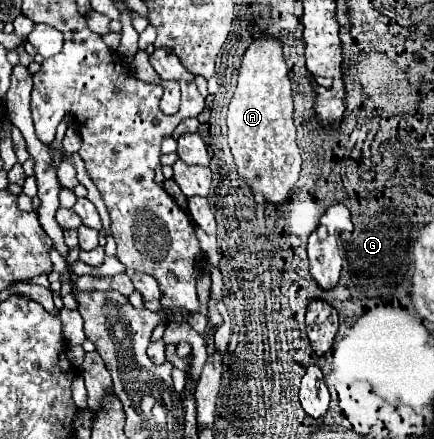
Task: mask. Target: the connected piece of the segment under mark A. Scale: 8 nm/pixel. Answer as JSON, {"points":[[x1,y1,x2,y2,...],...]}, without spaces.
{"points":[[260,37,256,39,246,53,242,55,242,65,238,73,238,85,236,93,228,107,228,143,234,155,234,161,238,165,240,177,252,187,254,193,264,195,270,203,282,203,286,197,280,197,280,189,290,189,292,181,298,181,298,165,300,161,300,149,296,145,296,127,292,123,292,89,288,79,288,69,282,59,282,45,274,37]]}

